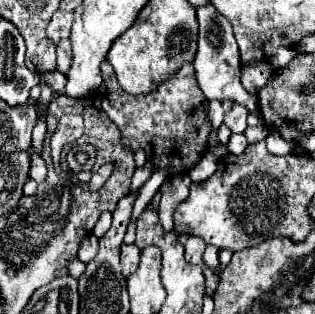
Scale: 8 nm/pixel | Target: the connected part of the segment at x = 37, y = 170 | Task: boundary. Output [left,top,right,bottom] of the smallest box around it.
[29,151,47,183]

